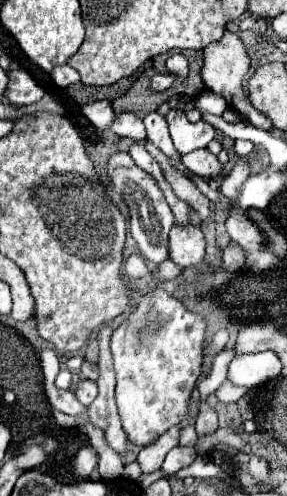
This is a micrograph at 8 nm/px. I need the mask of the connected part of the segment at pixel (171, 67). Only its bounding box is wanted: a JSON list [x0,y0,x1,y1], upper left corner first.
[166,55,188,77]

